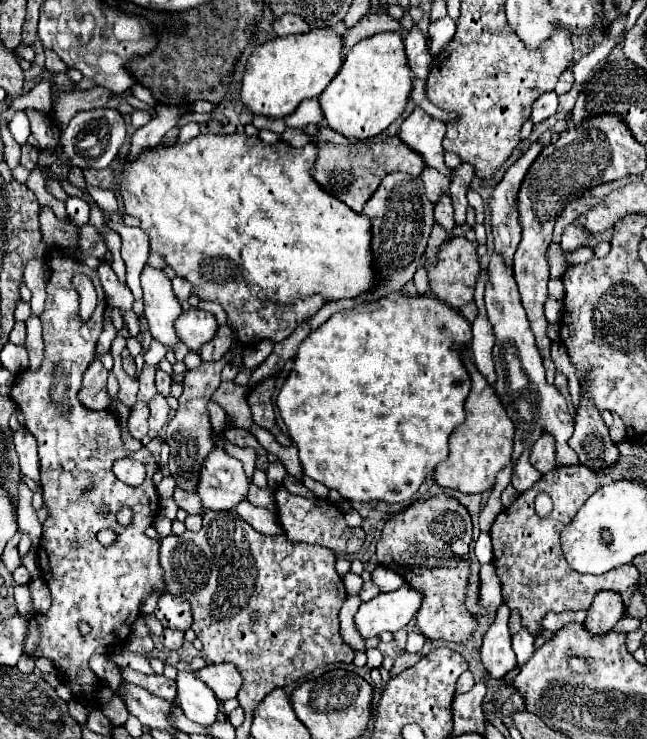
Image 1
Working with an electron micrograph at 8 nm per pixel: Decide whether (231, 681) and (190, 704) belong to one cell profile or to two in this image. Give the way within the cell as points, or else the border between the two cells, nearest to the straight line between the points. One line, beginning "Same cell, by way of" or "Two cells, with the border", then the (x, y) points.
Two cells, with the border (194, 673), (199, 680), (202, 680), (213, 690), (220, 701)

